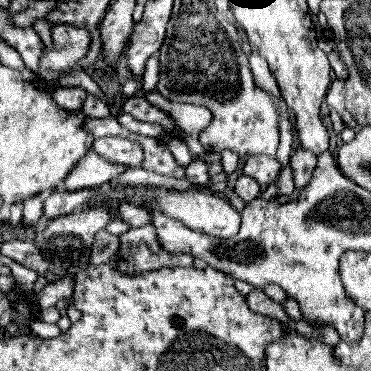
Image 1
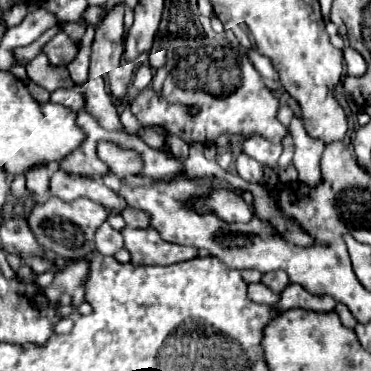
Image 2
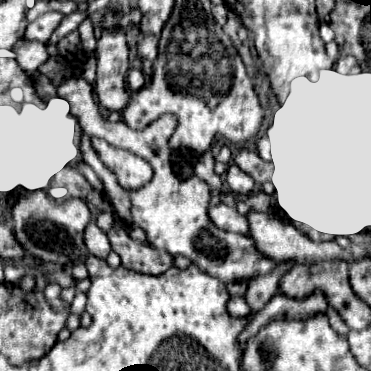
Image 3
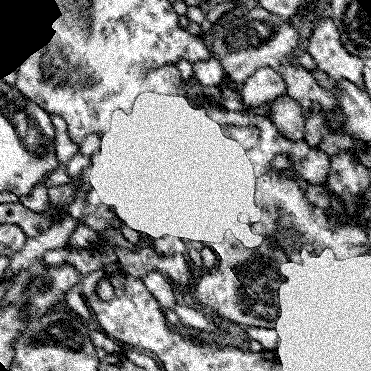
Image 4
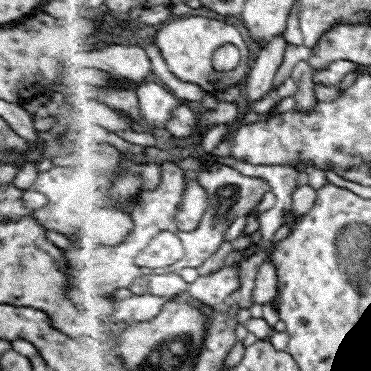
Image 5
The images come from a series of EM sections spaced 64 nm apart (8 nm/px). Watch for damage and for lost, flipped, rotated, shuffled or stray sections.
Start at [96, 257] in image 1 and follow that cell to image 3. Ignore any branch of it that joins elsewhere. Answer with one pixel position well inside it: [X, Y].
[97, 241]

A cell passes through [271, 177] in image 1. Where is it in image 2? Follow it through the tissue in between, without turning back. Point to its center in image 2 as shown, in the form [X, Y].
[267, 153]

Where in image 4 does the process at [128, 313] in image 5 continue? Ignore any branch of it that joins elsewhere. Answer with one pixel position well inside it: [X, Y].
[265, 85]

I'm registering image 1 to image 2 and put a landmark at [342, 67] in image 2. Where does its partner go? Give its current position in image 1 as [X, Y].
[329, 78]

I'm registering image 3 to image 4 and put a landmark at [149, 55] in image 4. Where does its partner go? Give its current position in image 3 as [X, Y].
[135, 284]

